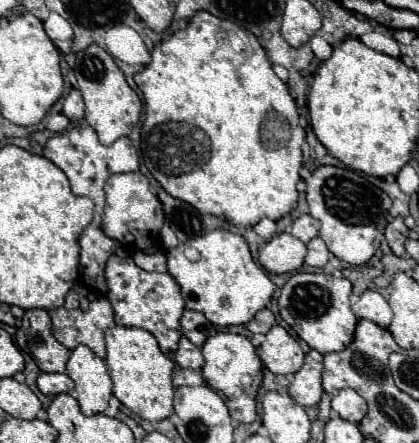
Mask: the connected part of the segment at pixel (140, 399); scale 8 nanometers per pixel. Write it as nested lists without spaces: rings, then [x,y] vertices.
[[[113,326],[105,332],[107,346],[107,372],[113,380],[113,394],[125,404],[131,412],[143,420],[165,420],[173,414],[173,370],[175,364],[169,360],[155,340],[155,336],[143,328],[125,328]]]

